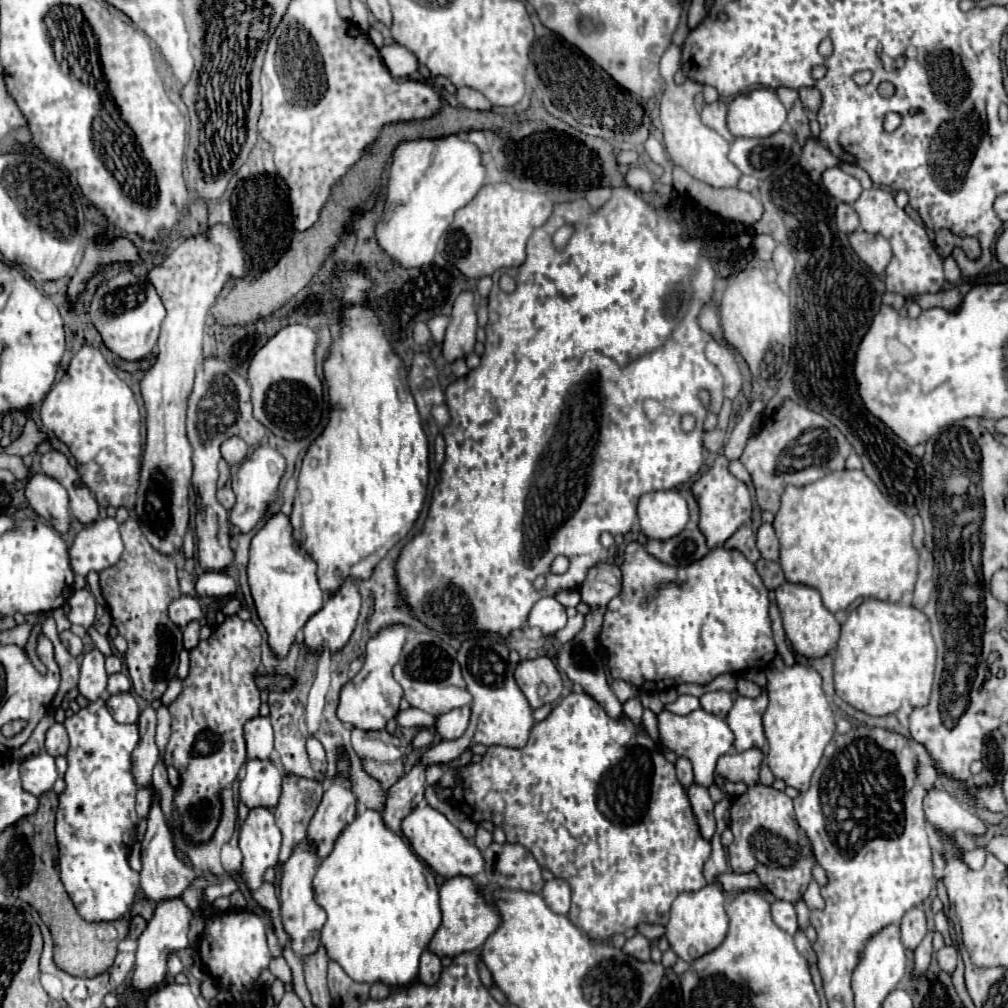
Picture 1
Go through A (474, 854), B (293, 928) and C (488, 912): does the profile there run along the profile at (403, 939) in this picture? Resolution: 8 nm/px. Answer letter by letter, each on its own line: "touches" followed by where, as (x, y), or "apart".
A: touches (417, 854)
B: touches (318, 904)
C: touches (440, 916)

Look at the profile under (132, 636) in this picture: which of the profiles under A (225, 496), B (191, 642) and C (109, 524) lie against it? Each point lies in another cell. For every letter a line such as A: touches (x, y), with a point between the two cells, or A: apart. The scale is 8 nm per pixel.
A: apart
B: touches (182, 639)
C: touches (121, 552)

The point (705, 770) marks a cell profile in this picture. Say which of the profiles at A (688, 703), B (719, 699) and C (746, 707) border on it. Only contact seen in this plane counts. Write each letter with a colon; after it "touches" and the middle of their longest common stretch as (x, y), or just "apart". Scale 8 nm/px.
A: touches (681, 714)
B: touches (711, 713)
C: touches (731, 731)

